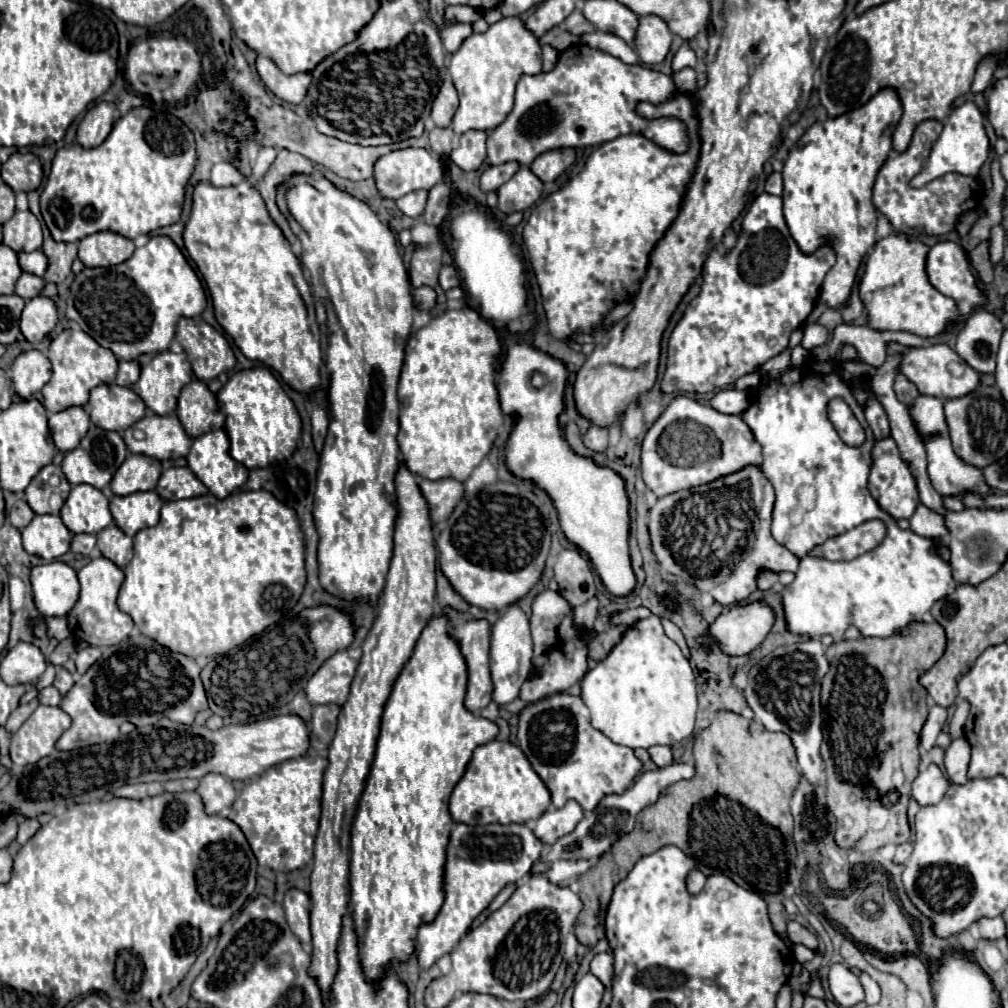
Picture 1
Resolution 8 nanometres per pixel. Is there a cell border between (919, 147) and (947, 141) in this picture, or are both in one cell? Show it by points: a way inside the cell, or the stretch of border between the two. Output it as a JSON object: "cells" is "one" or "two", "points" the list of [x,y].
{"cells":"two","points":[[943,122],[943,130],[940,132],[934,146],[932,146],[932,151],[928,158],[926,158],[922,171],[911,181],[913,186]]}

